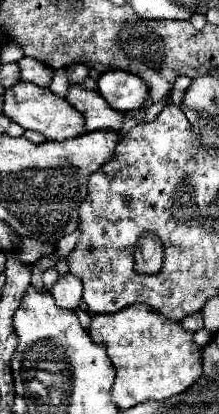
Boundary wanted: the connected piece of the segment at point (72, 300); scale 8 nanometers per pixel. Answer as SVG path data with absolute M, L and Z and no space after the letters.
M65 274L65 276L59 276L59 280L51 288L51 294L59 308L77 310L83 298L83 284L73 274Z

